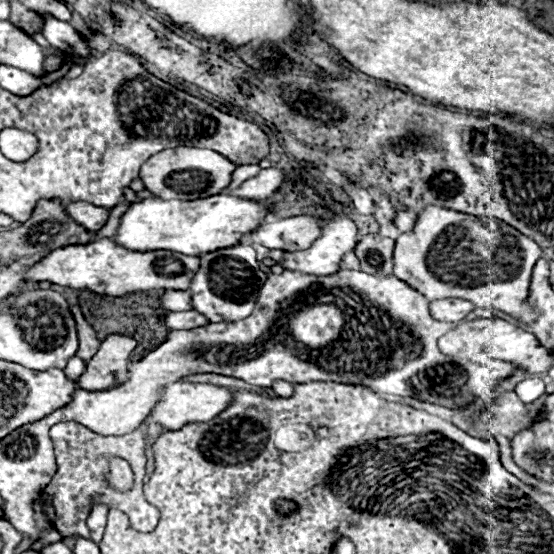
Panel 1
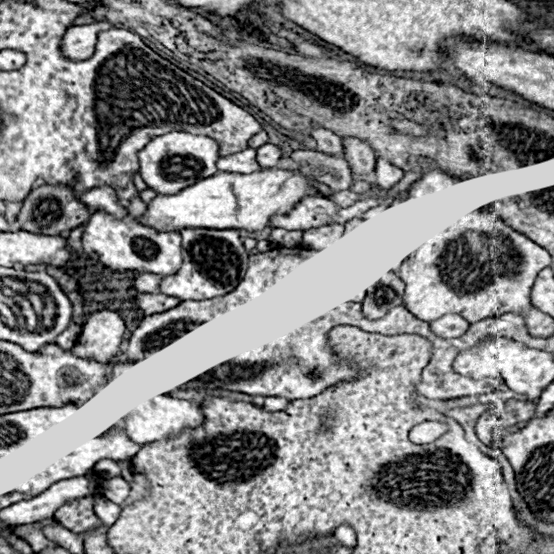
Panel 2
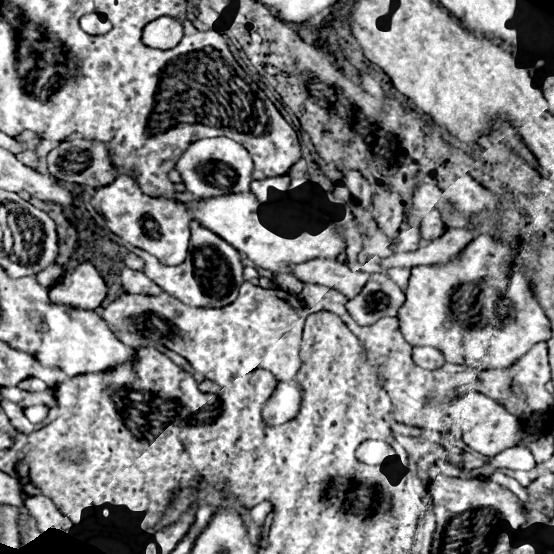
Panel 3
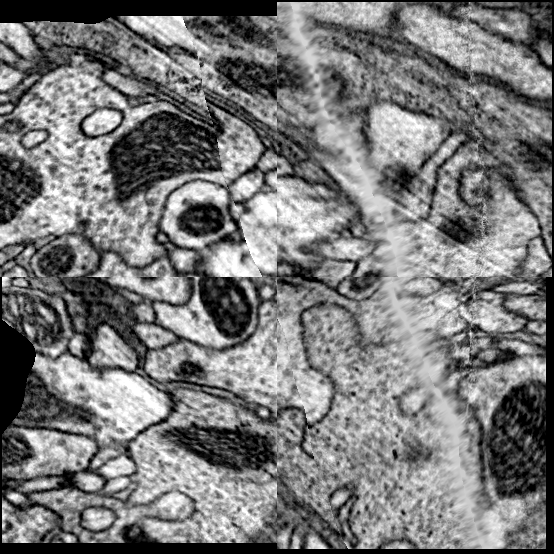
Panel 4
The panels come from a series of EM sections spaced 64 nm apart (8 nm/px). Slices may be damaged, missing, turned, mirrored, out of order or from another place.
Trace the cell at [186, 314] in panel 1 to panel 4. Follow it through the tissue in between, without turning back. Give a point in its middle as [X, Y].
[152, 337]

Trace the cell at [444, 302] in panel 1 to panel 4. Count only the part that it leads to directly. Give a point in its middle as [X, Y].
[425, 285]

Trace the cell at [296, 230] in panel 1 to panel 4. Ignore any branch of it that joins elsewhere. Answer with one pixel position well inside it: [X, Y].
[345, 249]

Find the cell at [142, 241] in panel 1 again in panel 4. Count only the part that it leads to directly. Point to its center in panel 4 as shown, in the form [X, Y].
[276, 233]

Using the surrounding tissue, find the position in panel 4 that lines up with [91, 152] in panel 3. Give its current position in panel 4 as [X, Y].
[69, 247]

